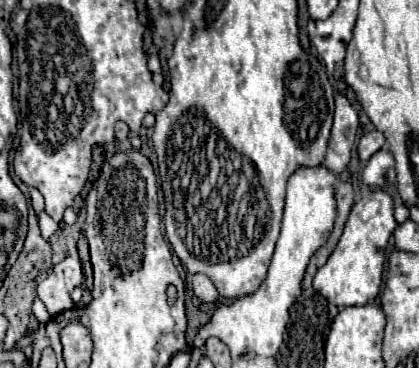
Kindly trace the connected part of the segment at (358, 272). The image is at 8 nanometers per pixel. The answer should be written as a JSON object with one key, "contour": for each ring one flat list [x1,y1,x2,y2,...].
{"contour":[[376,190,368,198,358,200,352,206,352,212,346,220,338,246,330,254,328,262,314,276,314,290,320,292,338,308,364,306,376,300,382,286,386,248,396,228,398,228,398,222,394,218,394,202,386,192]]}

